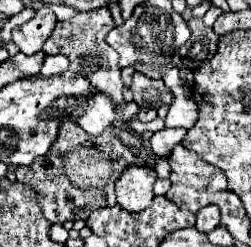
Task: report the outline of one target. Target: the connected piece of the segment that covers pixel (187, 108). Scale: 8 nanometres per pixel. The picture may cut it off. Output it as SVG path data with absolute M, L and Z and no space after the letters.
M172 66L162 76L164 84L168 84L168 92L172 92L172 102L168 108L168 116L165 118L166 127L185 128L189 130L194 126L198 118L198 107L192 94L184 88L178 66Z

